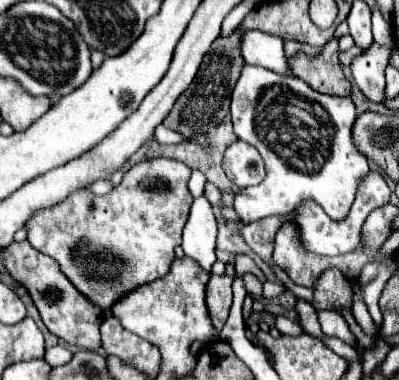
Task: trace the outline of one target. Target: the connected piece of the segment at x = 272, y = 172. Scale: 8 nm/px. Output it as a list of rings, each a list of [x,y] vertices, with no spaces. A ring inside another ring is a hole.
[[[246,64],[232,92],[230,116],[232,116],[236,136],[252,144],[260,152],[266,164],[264,182],[254,188],[240,190],[236,194],[234,210],[238,212],[244,224],[266,218],[266,216],[292,212],[306,200],[314,200],[316,204],[320,204],[324,212],[334,220],[342,220],[348,214],[362,178],[366,178],[370,172],[368,160],[354,148],[352,138],[350,138],[352,124],[356,120],[356,104],[352,102],[350,96],[342,96],[342,98],[326,96],[312,90],[300,78],[280,76],[266,68]]]

